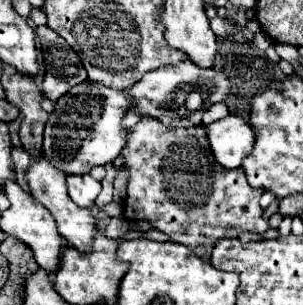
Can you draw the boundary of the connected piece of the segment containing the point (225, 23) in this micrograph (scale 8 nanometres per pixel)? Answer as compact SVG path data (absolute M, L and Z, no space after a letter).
M219 16L210 19L210 26L217 36L227 36L227 34L231 34L231 32L237 32L237 30L235 30L235 24L233 24L231 20L220 18Z

